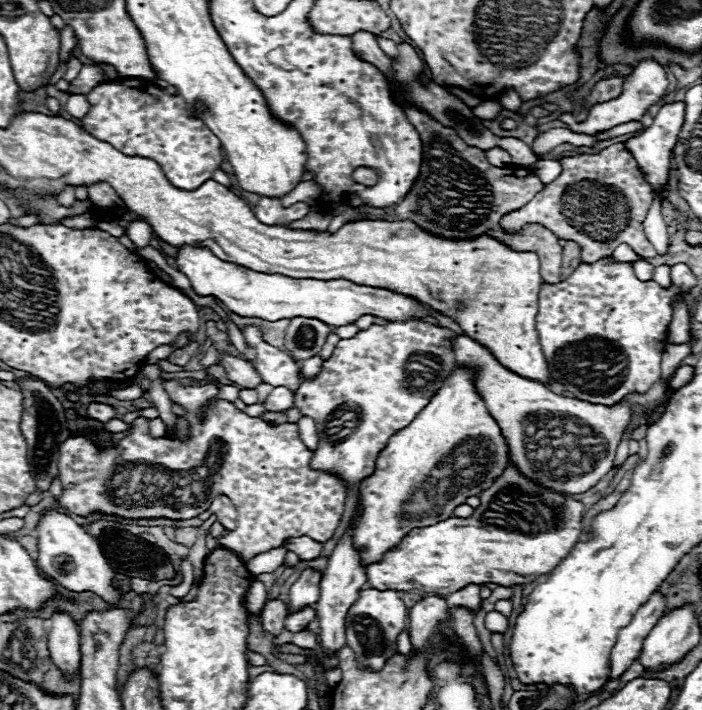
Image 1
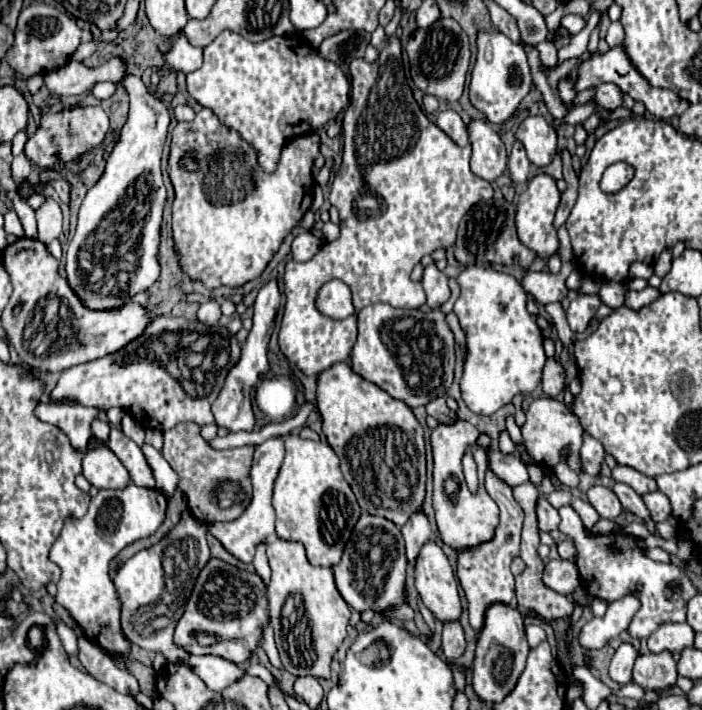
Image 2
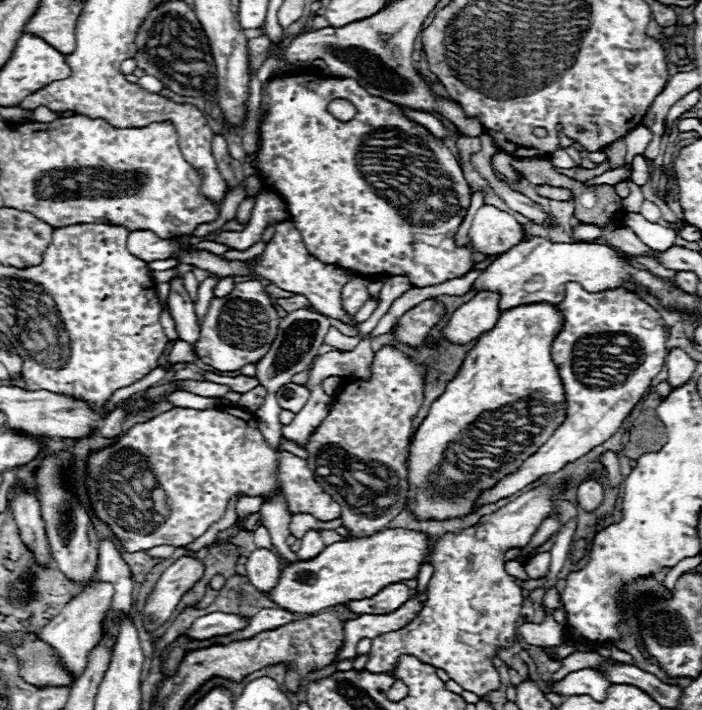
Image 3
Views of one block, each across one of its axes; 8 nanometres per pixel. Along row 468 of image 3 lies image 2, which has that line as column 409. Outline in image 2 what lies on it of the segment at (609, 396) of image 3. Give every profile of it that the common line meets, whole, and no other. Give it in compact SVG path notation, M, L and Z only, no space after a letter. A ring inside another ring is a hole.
M422 510L414 512L410 516L410 520L402 526L402 536L406 540L408 562L414 564L414 558L418 556L422 542L428 542L432 538L432 528L430 528L430 522L428 522L428 516Z

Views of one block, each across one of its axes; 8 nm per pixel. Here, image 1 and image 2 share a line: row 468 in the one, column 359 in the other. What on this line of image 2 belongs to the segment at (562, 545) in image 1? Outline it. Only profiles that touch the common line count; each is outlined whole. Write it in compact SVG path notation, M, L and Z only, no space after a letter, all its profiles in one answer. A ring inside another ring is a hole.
M296 432L284 436L286 456L274 484L276 534L282 540L300 542L312 566L332 568L340 562L352 528L360 518L360 506L344 480L338 456L326 442L304 440Z

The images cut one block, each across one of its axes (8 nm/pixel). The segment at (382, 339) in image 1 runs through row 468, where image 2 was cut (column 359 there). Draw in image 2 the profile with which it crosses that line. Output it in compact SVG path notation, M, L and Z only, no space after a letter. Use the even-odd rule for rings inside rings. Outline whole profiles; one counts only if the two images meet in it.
M374 304L358 314L358 340L352 350L352 368L368 382L386 390L392 398L402 400L406 406L426 406L438 396L446 396L454 378L454 336L446 326L444 314L432 310L428 314L420 310L402 310L386 304ZM426 366L424 390L410 390L406 376L412 368Z

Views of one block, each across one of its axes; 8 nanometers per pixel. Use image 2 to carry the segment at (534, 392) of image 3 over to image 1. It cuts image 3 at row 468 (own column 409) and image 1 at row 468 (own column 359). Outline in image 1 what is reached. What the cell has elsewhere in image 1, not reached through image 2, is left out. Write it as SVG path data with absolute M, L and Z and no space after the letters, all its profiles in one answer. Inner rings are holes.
M456 368L456 370L444 380L442 388L436 392L436 396L430 400L430 404L428 404L406 428L398 430L398 432L388 440L386 448L382 448L382 452L378 454L378 464L376 464L374 472L372 472L366 480L362 480L362 484L360 484L358 508L362 510L362 514L356 516L356 520L352 522L352 524L354 524L354 528L352 528L352 544L354 544L356 552L362 556L362 564L366 566L366 564L374 564L374 560L382 560L382 556L384 556L390 548L394 548L394 544L400 544L402 536L410 534L414 528L432 526L432 524L436 524L436 522L440 522L440 520L450 518L450 516L452 516L452 510L454 510L458 504L464 504L464 500L466 500L468 496L478 496L480 490L492 486L492 480L502 474L502 470L504 470L504 466L506 466L506 460L508 460L508 442L504 440L504 436L502 436L500 426L496 424L496 420L492 420L492 416L488 414L484 400L476 394L474 384L472 384L472 372L466 370L466 368Z

